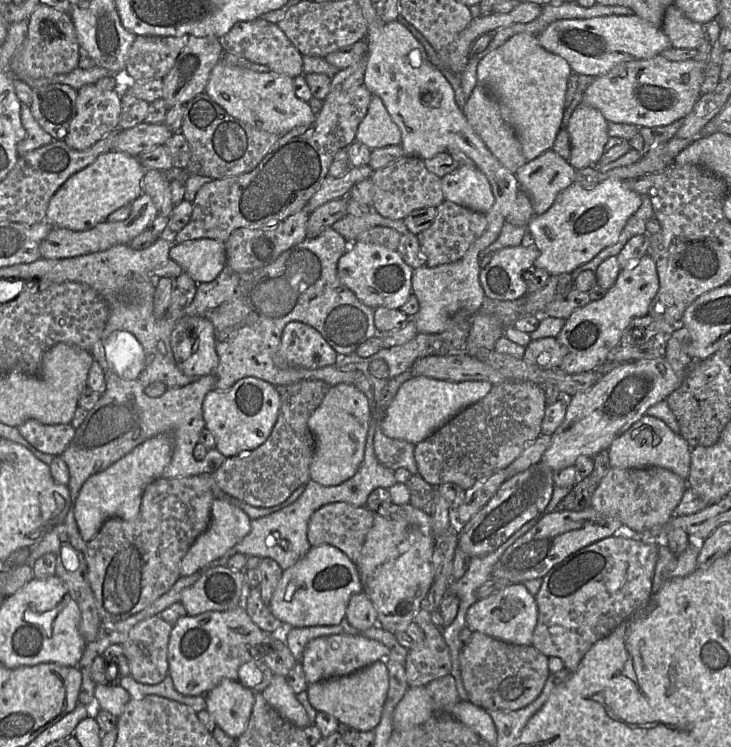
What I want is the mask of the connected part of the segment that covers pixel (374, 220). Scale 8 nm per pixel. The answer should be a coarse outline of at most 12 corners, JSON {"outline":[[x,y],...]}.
{"outline":[[370,208],[361,217],[347,214],[330,227],[353,243],[375,226],[410,233],[403,220],[383,217]]}

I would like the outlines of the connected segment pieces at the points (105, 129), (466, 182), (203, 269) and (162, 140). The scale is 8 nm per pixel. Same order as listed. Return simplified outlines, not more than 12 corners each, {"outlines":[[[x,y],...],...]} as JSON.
{"outlines":[[[77,90],[63,141],[83,151],[119,128],[121,92]],[[477,166],[443,176],[445,200],[487,214],[495,203]],[[174,243],[169,256],[197,285],[226,266],[225,243]],[[143,121],[120,131],[112,151],[136,157],[164,145],[164,123]]]}

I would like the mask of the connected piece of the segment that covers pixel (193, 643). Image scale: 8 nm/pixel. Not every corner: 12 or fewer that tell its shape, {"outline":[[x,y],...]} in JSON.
{"outline":[[239,606],[173,625],[168,675],[205,696],[263,661],[271,633]]}

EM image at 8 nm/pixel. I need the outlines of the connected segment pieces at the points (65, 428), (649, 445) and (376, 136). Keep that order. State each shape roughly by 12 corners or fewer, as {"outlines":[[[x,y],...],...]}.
{"outlines":[[[29,419],[17,427],[39,451],[61,455],[76,429]],[[645,414],[609,446],[611,468],[687,479],[691,447]],[[372,95],[355,140],[370,149],[402,145],[401,131]]]}

